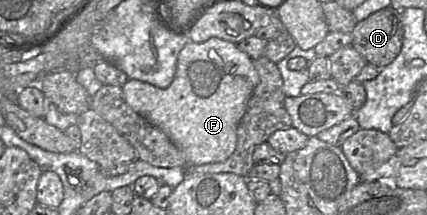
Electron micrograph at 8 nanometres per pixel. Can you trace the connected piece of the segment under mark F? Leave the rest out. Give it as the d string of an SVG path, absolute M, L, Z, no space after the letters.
M213 37L203 43L188 41L178 55L176 73L169 87L160 89L128 79L122 91L129 107L164 132L181 152L188 166L198 166L223 162L233 154L237 143L237 127L258 83L259 75L249 55L241 51L237 44Z

